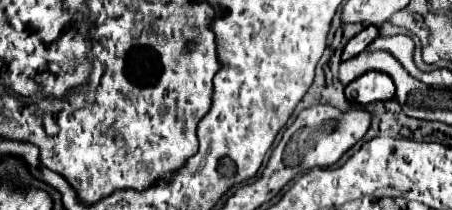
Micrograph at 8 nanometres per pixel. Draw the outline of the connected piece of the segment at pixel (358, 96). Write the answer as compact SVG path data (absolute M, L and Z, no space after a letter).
M367 71L353 83L345 87L347 99L367 105L373 101L385 101L395 97L395 83L393 79L383 71Z

